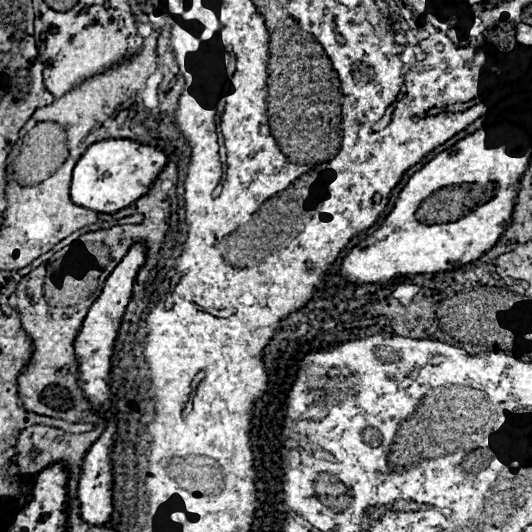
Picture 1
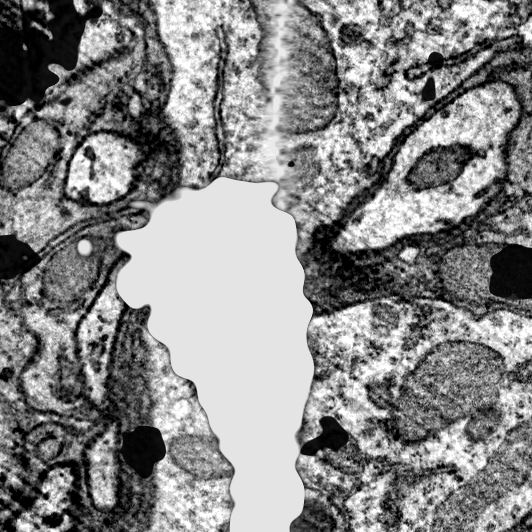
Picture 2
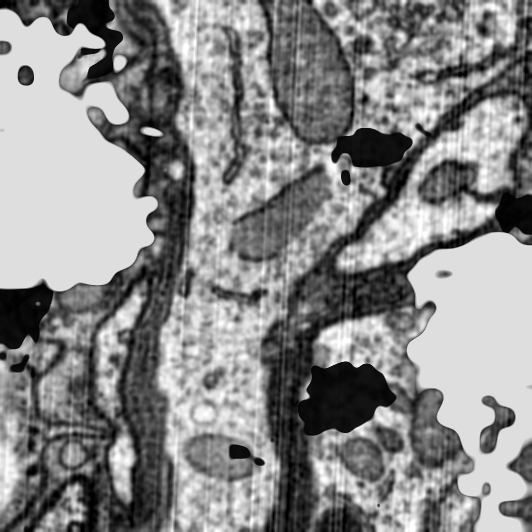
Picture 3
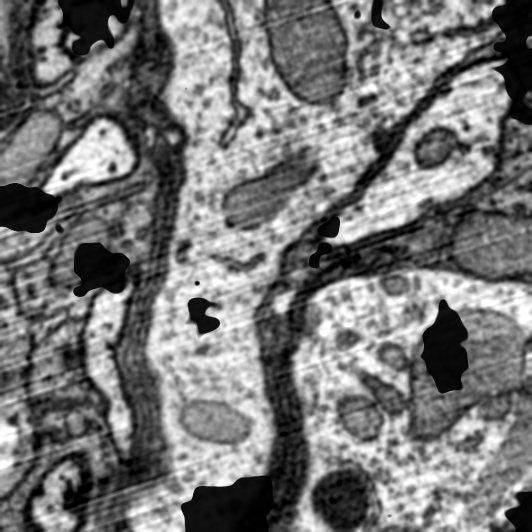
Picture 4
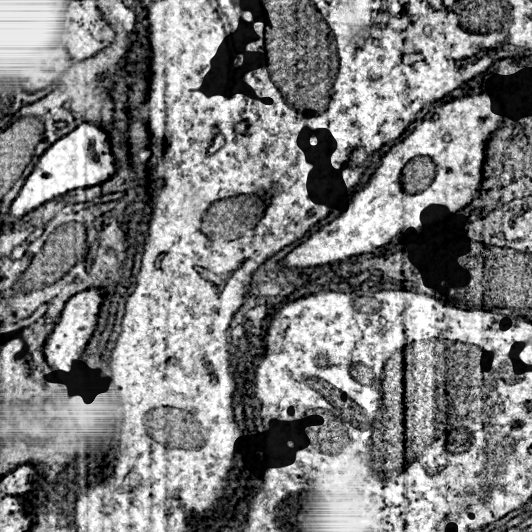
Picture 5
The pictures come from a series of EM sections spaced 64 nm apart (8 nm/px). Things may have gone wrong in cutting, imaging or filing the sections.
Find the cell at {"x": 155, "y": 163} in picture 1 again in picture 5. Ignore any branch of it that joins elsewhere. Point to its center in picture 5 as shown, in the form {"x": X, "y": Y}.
{"x": 84, "y": 159}

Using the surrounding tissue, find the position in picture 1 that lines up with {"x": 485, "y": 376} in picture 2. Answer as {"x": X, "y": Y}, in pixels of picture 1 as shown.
{"x": 473, "y": 418}

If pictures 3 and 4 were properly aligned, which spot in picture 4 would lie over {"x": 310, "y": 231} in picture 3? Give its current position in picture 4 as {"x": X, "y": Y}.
{"x": 309, "y": 197}

